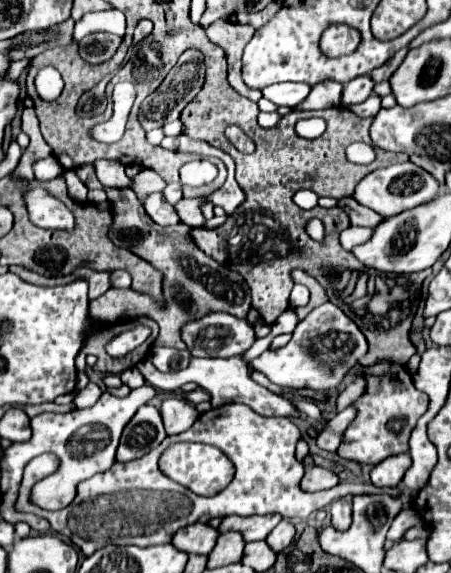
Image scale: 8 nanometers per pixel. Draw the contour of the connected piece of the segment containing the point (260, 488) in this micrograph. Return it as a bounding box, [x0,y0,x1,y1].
[16,403,400,555]

